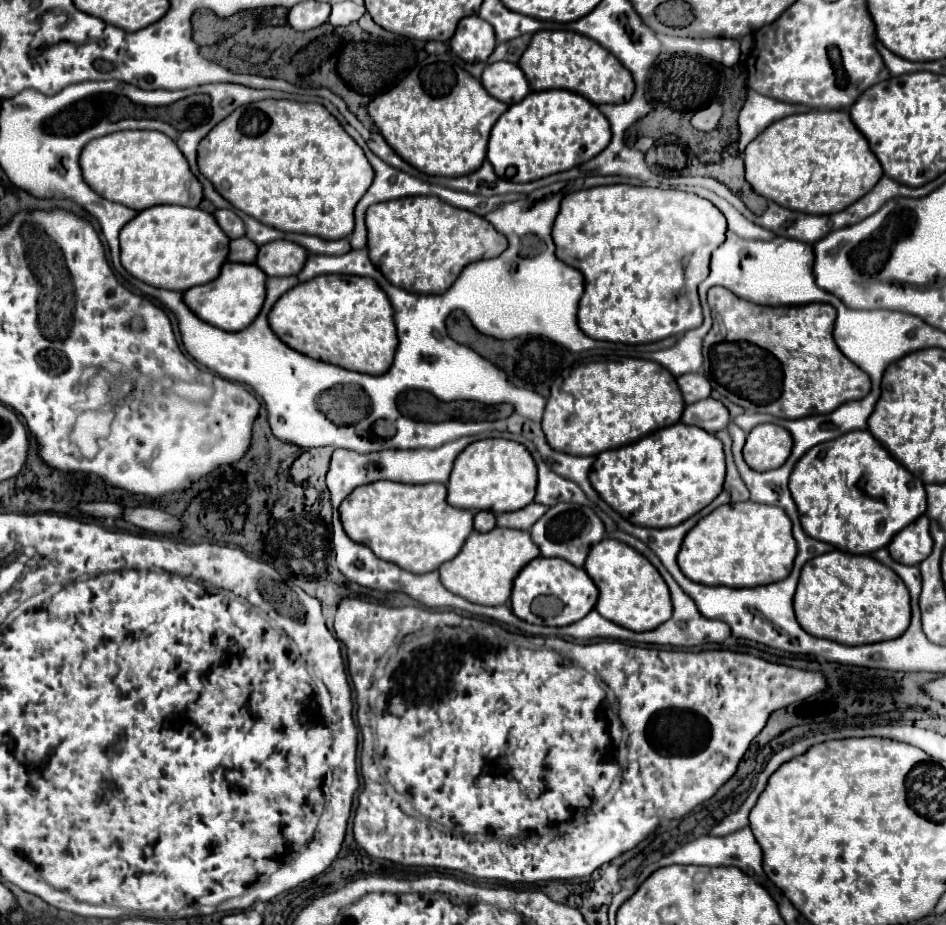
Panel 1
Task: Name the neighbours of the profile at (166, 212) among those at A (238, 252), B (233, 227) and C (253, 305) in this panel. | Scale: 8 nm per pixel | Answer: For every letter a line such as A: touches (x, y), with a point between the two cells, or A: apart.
A: touches (228, 250)
B: touches (220, 227)
C: touches (209, 280)

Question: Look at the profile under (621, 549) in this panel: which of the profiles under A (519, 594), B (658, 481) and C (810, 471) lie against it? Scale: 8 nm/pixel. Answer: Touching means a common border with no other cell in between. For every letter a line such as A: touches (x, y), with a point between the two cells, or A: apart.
A: touches (594, 584)
B: apart
C: apart

